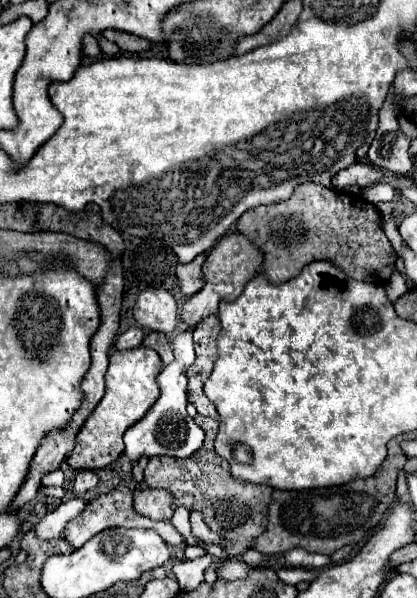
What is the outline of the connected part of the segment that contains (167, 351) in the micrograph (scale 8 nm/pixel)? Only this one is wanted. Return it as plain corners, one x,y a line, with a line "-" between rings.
150,332
146,338
144,338
144,346
146,348
152,348
160,354
164,366
174,358
172,356
172,344
170,344
170,338
166,334
160,334
160,332

